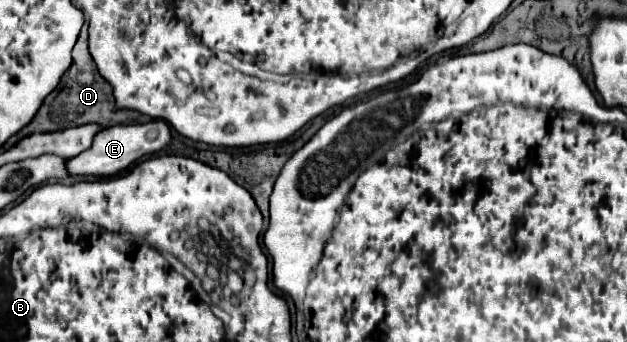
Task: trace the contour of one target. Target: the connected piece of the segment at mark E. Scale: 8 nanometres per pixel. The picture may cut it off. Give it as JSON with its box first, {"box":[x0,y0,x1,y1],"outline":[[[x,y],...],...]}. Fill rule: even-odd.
{"box":[68,120,172,176],"outline":[[[152,120],[148,124],[134,124],[134,126],[110,126],[110,128],[104,128],[94,138],[94,144],[90,150],[68,160],[68,170],[72,176],[76,174],[114,176],[116,172],[126,170],[132,162],[140,160],[142,156],[150,156],[164,150],[170,142],[172,142],[172,130],[164,120]]]}

